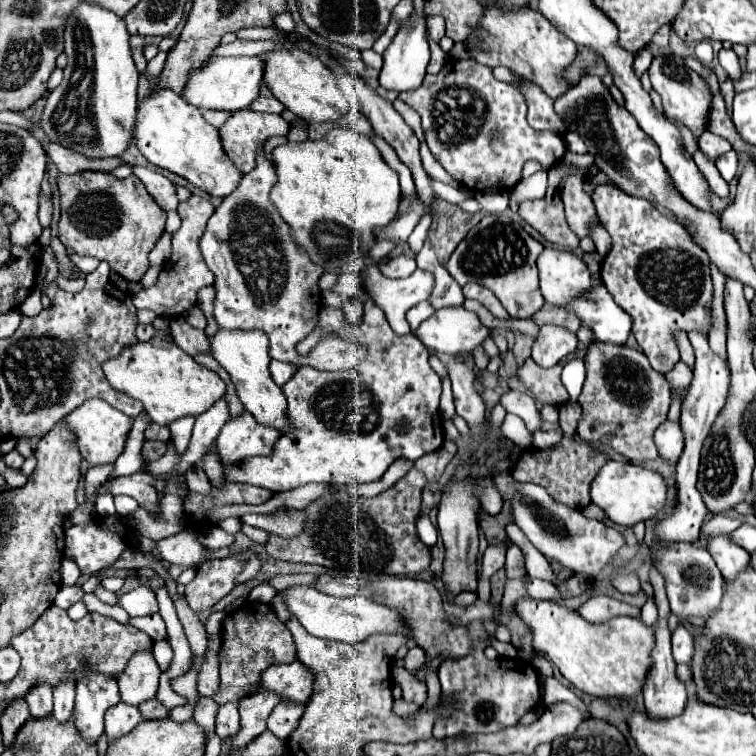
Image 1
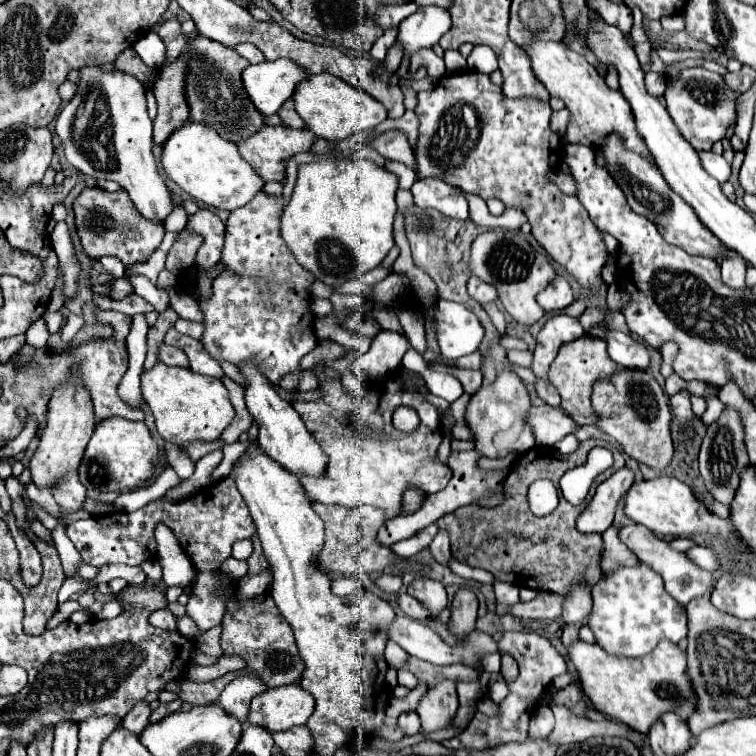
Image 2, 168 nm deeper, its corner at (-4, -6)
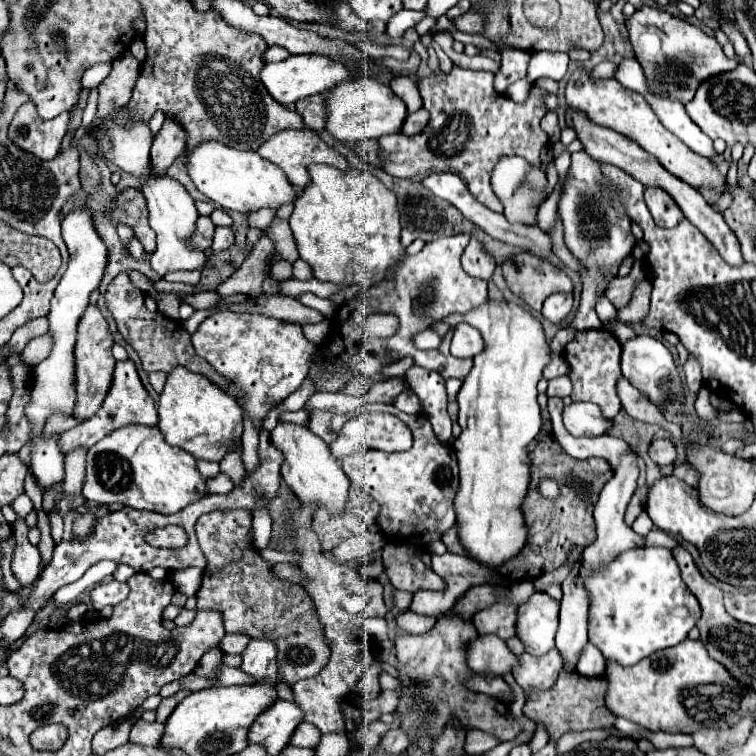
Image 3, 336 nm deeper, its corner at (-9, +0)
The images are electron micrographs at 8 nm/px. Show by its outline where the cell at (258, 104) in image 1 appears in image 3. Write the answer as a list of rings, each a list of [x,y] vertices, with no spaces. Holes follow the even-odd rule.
[[[315,94],[315,96],[303,98],[295,104],[297,112],[303,116],[307,128],[313,128],[313,130],[325,128],[325,100],[327,100],[325,94]]]

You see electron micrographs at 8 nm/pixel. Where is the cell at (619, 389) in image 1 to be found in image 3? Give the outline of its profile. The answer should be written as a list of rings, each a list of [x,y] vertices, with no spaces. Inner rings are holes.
[[[661,438],[661,440],[651,442],[651,446],[649,446],[649,456],[651,456],[651,460],[653,460],[657,466],[667,466],[667,464],[673,464],[673,462],[675,462],[677,452],[675,452],[675,446],[673,446],[671,440]]]

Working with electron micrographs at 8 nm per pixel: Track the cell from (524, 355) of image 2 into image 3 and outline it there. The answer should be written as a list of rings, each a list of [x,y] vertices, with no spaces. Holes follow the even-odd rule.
[[[551,354],[551,362],[549,362],[549,366],[545,368],[543,376],[545,376],[547,380],[551,380],[551,378],[557,378],[557,376],[565,376],[565,374],[569,374],[569,366],[565,366],[563,356]]]

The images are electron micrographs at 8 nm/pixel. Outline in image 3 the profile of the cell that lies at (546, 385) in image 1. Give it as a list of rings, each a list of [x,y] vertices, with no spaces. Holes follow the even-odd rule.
[[[583,330],[577,332],[575,340],[565,348],[565,360],[569,362],[569,378],[573,382],[573,402],[593,402],[601,408],[605,418],[615,418],[621,410],[621,402],[615,392],[615,382],[621,376],[619,368],[621,358],[621,344],[619,340],[609,334],[607,330]]]

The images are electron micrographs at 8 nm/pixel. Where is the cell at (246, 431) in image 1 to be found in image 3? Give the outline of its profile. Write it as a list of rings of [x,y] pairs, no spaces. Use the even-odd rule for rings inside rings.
[[[293,498],[293,502],[299,504],[297,510],[293,510],[293,530],[297,536],[297,552],[303,556],[299,562],[299,568],[307,574],[305,590],[313,598],[317,606],[317,614],[321,618],[321,624],[325,626],[325,638],[331,648],[329,662],[321,668],[321,672],[313,678],[305,678],[293,686],[295,702],[303,710],[303,720],[315,724],[323,734],[329,732],[345,732],[345,718],[341,714],[339,702],[355,692],[357,680],[361,678],[365,666],[355,658],[359,652],[359,642],[363,636],[363,622],[371,616],[383,616],[385,604],[383,604],[383,586],[377,580],[365,580],[353,566],[333,562],[321,554],[321,544],[317,534],[311,530],[311,518],[313,518],[313,504],[301,504],[301,500]]]

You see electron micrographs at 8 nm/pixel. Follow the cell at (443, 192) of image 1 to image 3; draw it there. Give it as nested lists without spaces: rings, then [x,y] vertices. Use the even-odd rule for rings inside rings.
[[[421,108],[421,110],[417,110],[417,112],[407,116],[407,120],[405,120],[403,128],[401,128],[401,134],[415,136],[415,134],[419,134],[427,126],[427,122],[429,122],[429,112],[425,108]]]

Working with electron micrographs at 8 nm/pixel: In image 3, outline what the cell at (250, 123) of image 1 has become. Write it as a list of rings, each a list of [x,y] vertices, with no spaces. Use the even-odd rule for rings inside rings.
[[[303,128],[303,130],[283,130],[283,132],[277,132],[275,136],[269,138],[269,142],[265,142],[259,150],[259,156],[277,164],[289,178],[291,184],[295,184],[297,188],[305,188],[309,186],[309,164],[329,164],[329,166],[335,166],[339,170],[349,170],[349,162],[333,148],[329,148],[313,130],[309,128]]]

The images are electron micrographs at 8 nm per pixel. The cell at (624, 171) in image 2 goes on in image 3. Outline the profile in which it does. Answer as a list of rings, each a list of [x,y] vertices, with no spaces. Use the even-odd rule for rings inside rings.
[[[645,188],[645,202],[653,220],[661,228],[673,228],[683,218],[683,212],[673,202],[673,198],[659,188]]]

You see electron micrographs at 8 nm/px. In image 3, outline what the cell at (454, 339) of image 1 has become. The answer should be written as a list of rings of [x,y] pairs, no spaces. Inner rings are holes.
[[[461,322],[453,330],[453,340],[451,340],[451,354],[457,358],[473,358],[477,352],[481,352],[485,346],[481,334],[469,326],[467,322]]]

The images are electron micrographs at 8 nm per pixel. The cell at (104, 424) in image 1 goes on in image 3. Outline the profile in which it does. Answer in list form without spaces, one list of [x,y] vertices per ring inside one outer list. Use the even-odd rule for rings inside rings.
[[[125,426],[99,440],[87,452],[87,478],[83,484],[83,496],[97,504],[119,502],[135,510],[153,510],[159,514],[175,514],[185,506],[205,498],[207,478],[197,470],[197,460],[169,446],[159,428],[149,426]]]

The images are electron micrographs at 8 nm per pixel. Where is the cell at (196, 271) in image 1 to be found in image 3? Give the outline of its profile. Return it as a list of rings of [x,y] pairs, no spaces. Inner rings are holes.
[[[217,226],[215,228],[215,236],[213,236],[213,252],[221,252],[221,250],[227,250],[231,244],[233,244],[233,230],[231,228],[225,228],[225,226]]]

